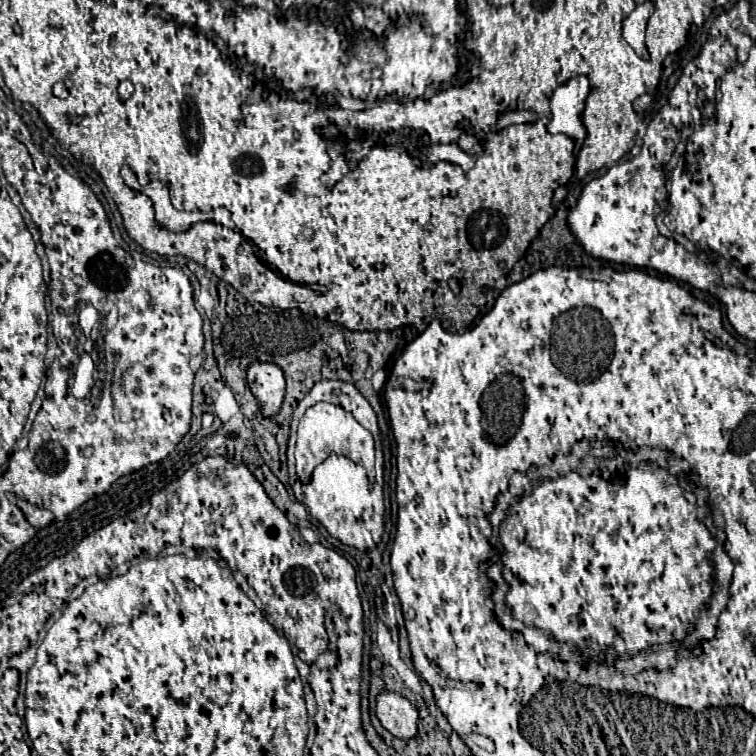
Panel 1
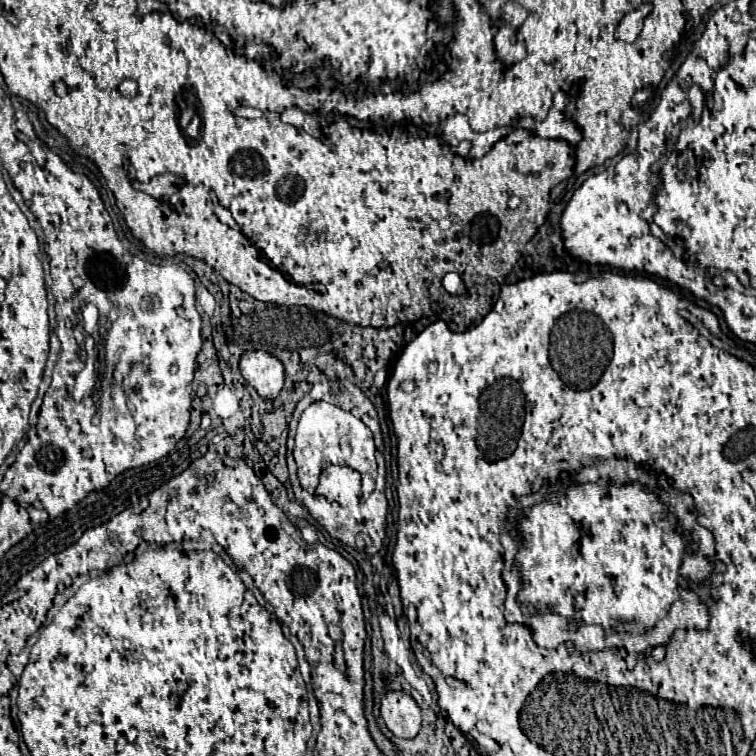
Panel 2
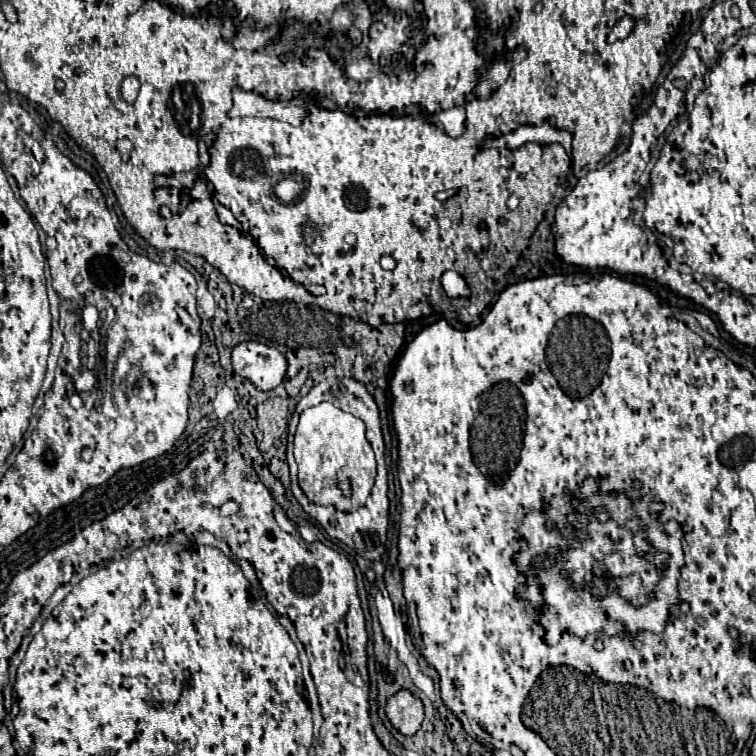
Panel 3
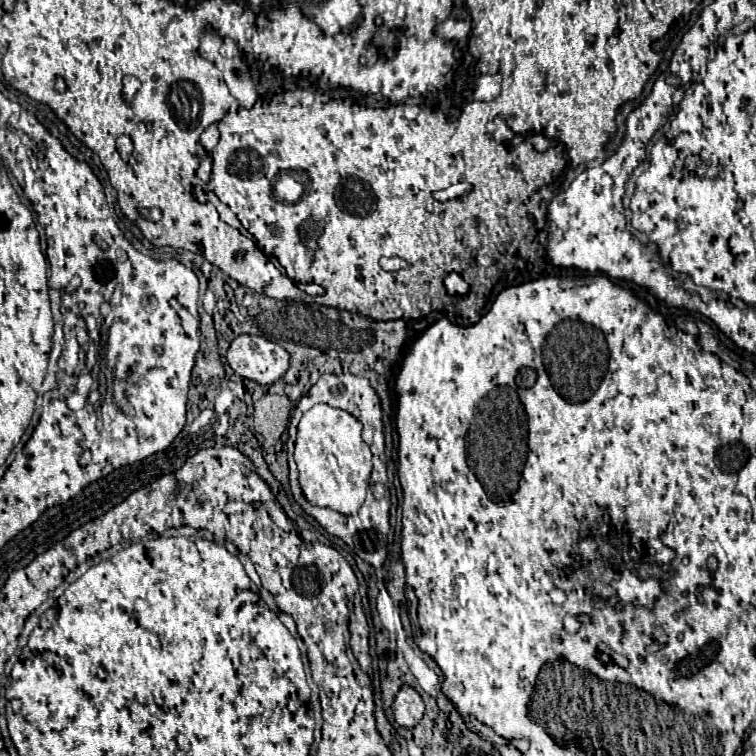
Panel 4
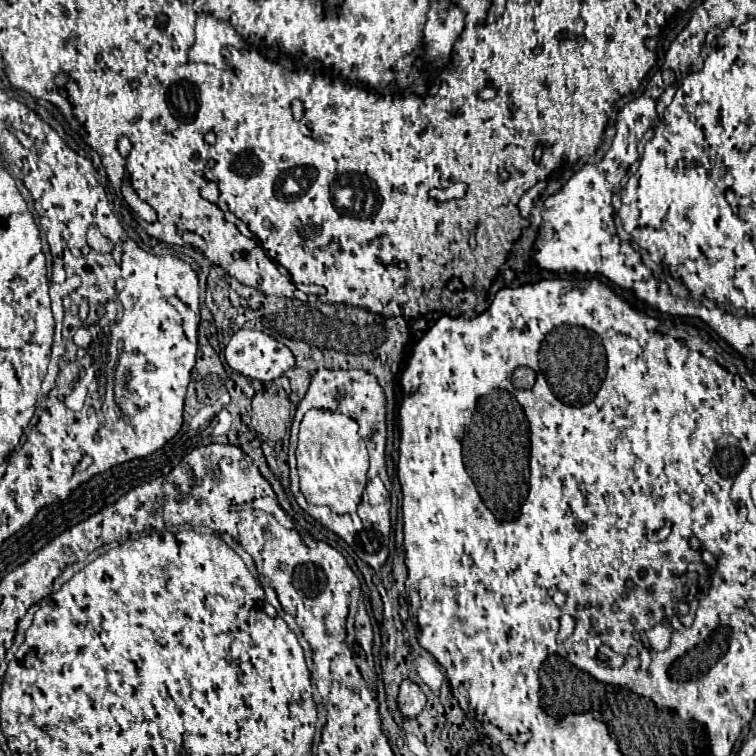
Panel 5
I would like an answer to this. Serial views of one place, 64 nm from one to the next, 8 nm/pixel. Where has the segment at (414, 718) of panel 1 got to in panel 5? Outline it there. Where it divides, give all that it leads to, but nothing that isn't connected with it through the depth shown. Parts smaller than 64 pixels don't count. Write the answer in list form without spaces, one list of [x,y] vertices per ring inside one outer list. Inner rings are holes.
[[[404,680],[400,684],[400,694],[398,694],[398,708],[402,716],[408,720],[416,718],[422,712],[424,704],[426,704],[426,696],[422,694],[420,686],[410,680]]]

